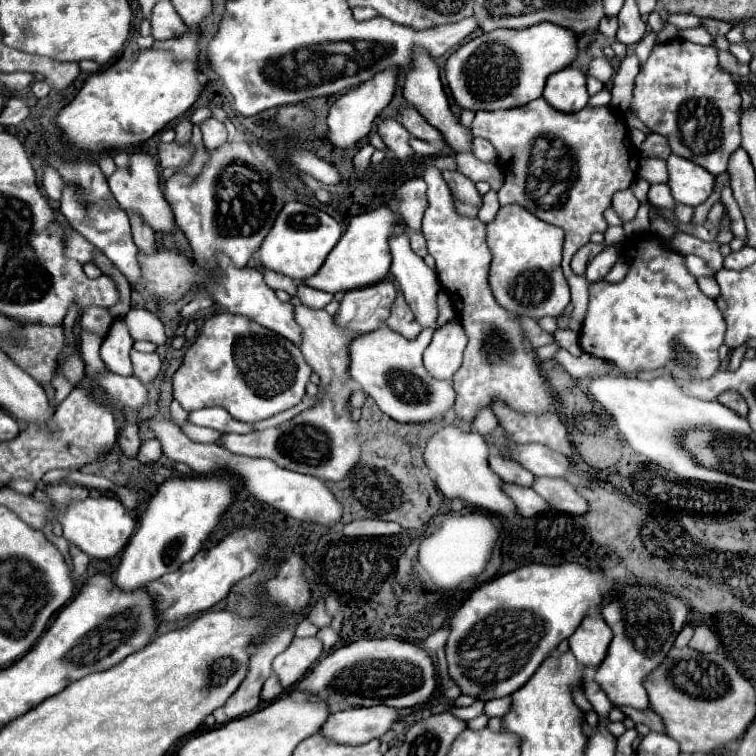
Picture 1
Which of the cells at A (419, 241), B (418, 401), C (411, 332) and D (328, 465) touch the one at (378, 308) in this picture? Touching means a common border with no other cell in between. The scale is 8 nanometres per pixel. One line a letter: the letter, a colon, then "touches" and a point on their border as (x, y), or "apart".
A: apart
B: touches (373, 330)
C: touches (391, 308)
D: touches (344, 327)

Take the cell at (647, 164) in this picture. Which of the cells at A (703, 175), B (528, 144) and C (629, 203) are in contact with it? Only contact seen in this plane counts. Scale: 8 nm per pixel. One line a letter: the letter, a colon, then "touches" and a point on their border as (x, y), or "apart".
A: touches (667, 171)
B: touches (638, 166)
C: apart

